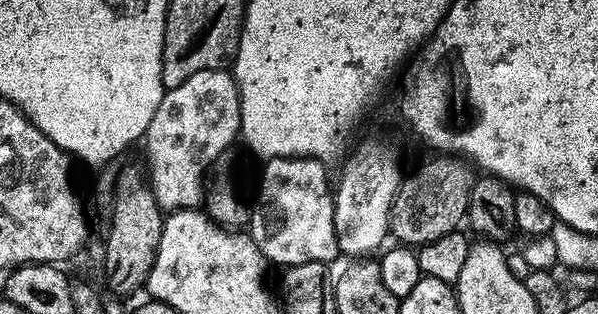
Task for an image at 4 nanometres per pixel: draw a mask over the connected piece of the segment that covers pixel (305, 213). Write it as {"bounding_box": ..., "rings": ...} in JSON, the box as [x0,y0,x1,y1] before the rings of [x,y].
{"bounding_box":[247,157,339,267],"rings":[[[278,157],[276,159],[268,160],[264,164],[265,168],[259,171],[259,182],[255,187],[255,198],[251,203],[251,210],[249,212],[249,225],[247,234],[253,238],[255,245],[259,245],[259,249],[265,254],[266,260],[270,264],[281,263],[285,267],[294,267],[300,263],[323,263],[326,265],[332,264],[333,258],[338,258],[339,252],[337,249],[337,234],[335,233],[335,217],[333,216],[333,196],[335,194],[334,188],[331,186],[331,179],[329,183],[329,175],[326,164],[320,163],[318,159],[299,159],[296,157]]]}

